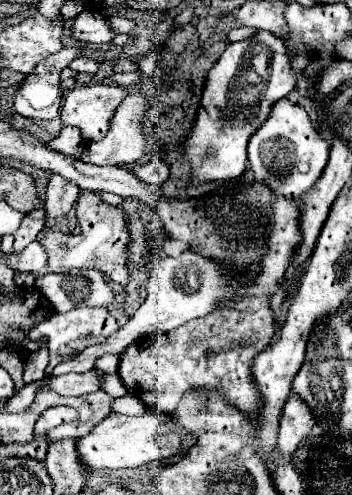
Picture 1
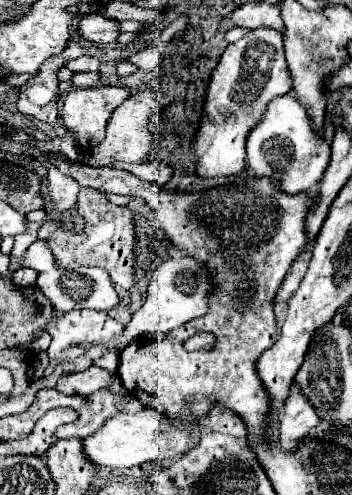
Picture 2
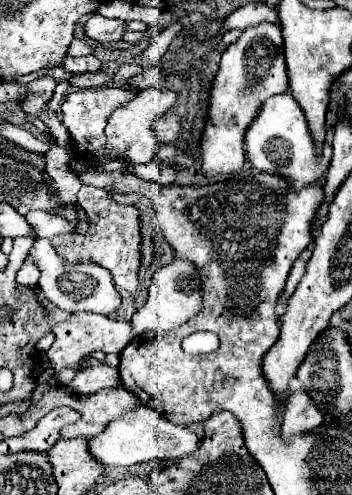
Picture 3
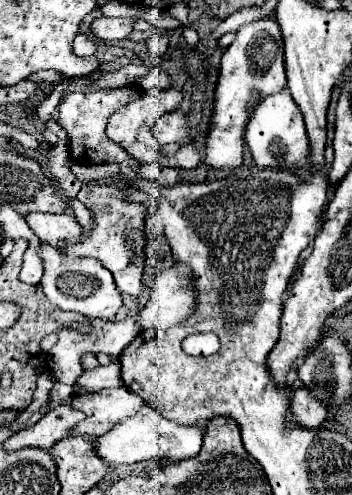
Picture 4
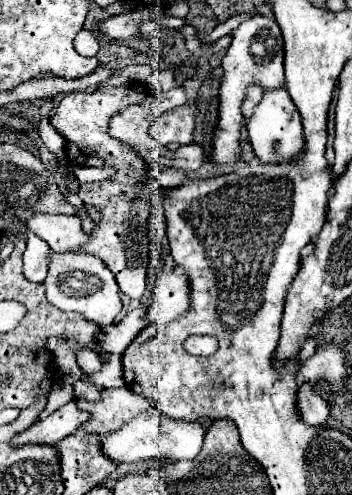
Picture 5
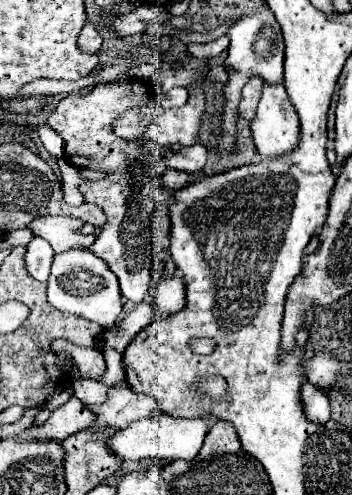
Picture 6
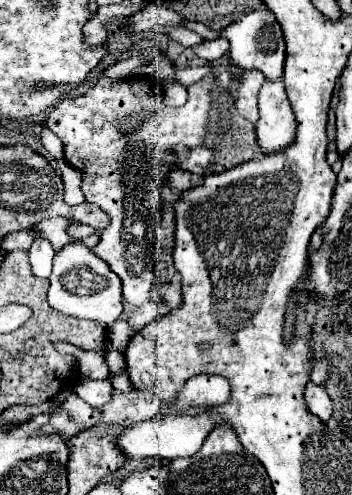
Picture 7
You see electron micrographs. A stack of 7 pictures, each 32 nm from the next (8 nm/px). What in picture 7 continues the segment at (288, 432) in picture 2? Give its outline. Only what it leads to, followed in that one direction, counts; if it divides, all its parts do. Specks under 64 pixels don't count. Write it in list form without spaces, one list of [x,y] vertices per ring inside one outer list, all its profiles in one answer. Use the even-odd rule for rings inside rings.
[[[308,382],[306,390],[304,390],[304,400],[306,400],[308,412],[312,416],[316,416],[320,422],[328,422],[328,418],[332,416],[332,400],[326,394],[324,386],[316,386],[316,384]]]

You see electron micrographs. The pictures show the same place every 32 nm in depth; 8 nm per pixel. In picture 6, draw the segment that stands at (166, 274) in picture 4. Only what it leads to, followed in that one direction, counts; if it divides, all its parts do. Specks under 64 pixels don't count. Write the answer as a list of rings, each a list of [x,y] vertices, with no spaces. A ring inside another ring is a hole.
[[[176,276],[160,278],[152,302],[152,320],[164,322],[184,308],[184,284],[176,284]]]

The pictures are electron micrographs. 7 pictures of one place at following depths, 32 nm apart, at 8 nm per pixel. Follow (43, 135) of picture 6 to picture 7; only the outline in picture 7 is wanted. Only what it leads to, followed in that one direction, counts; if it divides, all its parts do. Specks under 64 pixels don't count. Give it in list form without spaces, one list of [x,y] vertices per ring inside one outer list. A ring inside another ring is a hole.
[[[49,129],[40,133],[40,140],[45,149],[56,159],[64,158],[64,145],[60,138]]]

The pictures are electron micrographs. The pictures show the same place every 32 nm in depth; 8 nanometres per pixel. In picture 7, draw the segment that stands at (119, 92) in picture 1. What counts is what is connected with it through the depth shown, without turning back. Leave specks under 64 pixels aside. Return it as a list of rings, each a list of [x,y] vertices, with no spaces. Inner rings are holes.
[[[220,64],[216,68],[222,68],[222,70],[216,70],[216,72],[208,74],[204,80],[200,80],[200,94],[190,92],[188,104],[182,108],[164,106],[160,102],[160,96],[156,94],[156,92],[160,92],[160,86],[154,84],[152,78],[142,78],[142,76],[124,78],[124,80],[100,78],[88,92],[84,92],[80,96],[70,96],[70,98],[64,98],[62,102],[58,102],[46,120],[46,126],[64,142],[64,156],[66,156],[68,164],[82,172],[82,192],[86,196],[86,202],[98,204],[110,216],[108,228],[104,228],[104,232],[100,234],[100,242],[92,250],[98,258],[108,262],[112,272],[118,274],[118,278],[122,280],[122,296],[126,298],[126,302],[130,302],[134,306],[142,306],[144,302],[148,302],[150,290],[154,284],[154,252],[156,252],[154,228],[156,228],[156,218],[158,218],[156,184],[158,184],[158,188],[164,186],[168,172],[174,170],[174,166],[172,166],[172,158],[176,156],[174,146],[178,146],[178,144],[202,146],[204,144],[206,122],[210,118],[210,90],[226,92],[226,88],[232,84],[232,76],[238,72],[236,68],[232,68],[228,64]],[[142,110],[152,112],[150,120],[144,124],[144,130],[130,134],[130,136],[120,134],[118,132],[120,120],[132,112],[142,112]]]

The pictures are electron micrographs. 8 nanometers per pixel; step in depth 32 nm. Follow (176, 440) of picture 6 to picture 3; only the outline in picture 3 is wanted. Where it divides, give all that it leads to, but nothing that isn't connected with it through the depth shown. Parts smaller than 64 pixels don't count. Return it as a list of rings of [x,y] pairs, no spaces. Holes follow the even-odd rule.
[[[140,406],[138,412],[130,412],[120,416],[120,420],[112,420],[104,432],[88,438],[88,452],[102,466],[134,466],[148,460],[172,460],[192,454],[200,446],[200,438],[196,432],[184,426],[176,426],[170,420],[164,420],[154,408]]]

